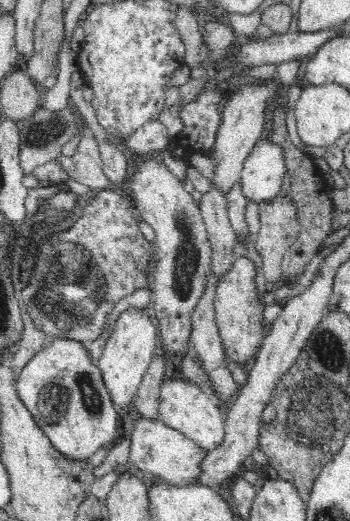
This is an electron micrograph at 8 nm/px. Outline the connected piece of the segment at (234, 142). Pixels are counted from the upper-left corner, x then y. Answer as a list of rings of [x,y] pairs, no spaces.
[[[275,80],[241,81],[237,84],[221,108],[221,124],[217,128],[217,136],[214,151],[210,157],[203,154],[194,154],[185,161],[189,167],[196,168],[210,184],[214,184],[217,190],[223,193],[229,192],[233,184],[240,182],[240,176],[245,159],[253,146],[262,138],[263,125],[265,124],[265,112],[268,105],[273,101],[285,102],[285,91],[287,87]]]

